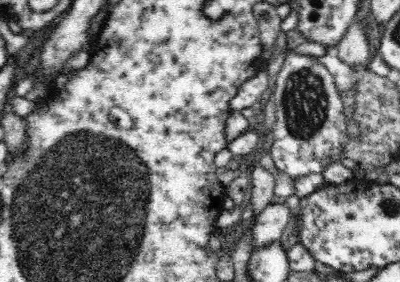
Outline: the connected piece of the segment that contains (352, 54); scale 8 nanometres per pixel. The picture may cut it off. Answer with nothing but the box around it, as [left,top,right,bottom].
[337,23,369,69]

